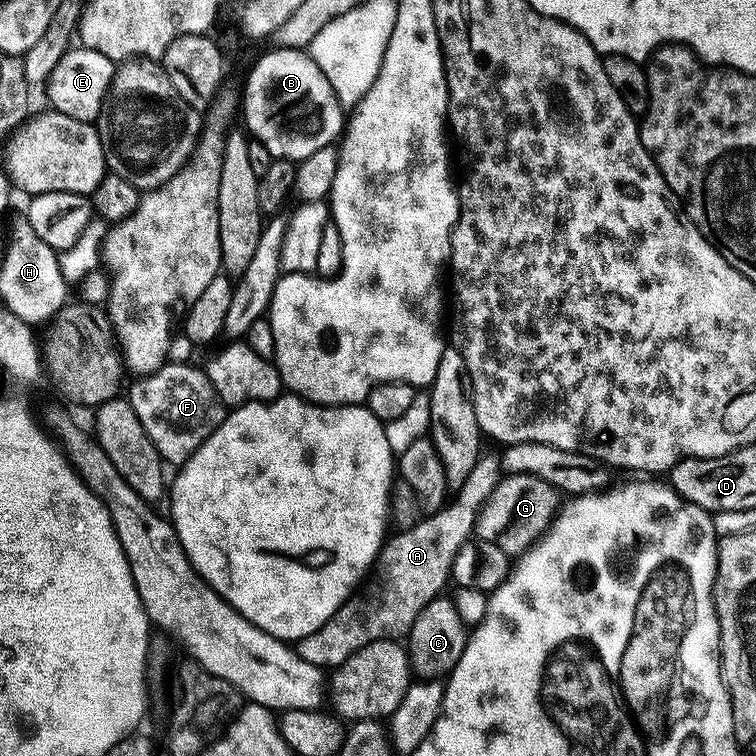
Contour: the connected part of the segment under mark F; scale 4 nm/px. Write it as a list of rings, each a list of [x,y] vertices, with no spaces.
[[[165,363],[163,368],[141,379],[137,388],[127,389],[126,398],[134,406],[150,442],[158,450],[165,465],[179,466],[188,461],[210,438],[226,415],[226,406],[216,395],[212,383],[203,371],[191,368],[188,364]]]

